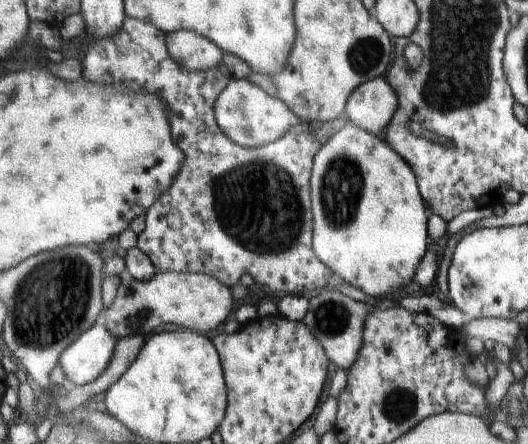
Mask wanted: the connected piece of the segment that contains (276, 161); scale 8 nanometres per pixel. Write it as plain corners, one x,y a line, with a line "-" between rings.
126,18
123,24
122,31
117,35
103,38
100,40
91,40
89,51
85,54
85,59
82,61
83,79
91,81
97,85
105,86
106,90
110,91
129,91
147,92
155,94
166,105
169,110
169,123
171,125
171,137
175,145
185,154
186,161
183,169
174,183
170,185
167,192
163,192
157,197
155,203
145,213
146,227
138,235
137,247
150,257
151,263
156,267
157,271
168,271
177,273
192,273
192,274
207,274
217,278
222,284
237,285
240,277
247,272
259,285
267,285
271,291
281,291
281,293
291,293
296,296
301,296
305,291
313,291
317,287
325,287
329,277
331,277
331,268
321,263
313,250
312,244
312,229
311,229
311,200
310,200
310,175
312,172
312,163
319,148
329,139
334,133
337,133
345,124
351,123
346,115
339,116
337,119
327,120
322,123
314,124
307,121
299,122
293,126
285,136
278,140
272,141
270,144
262,145
258,148
246,148
238,143
231,141
230,138
223,133
222,128
218,125
217,118
214,116
214,103
217,96
225,89
225,86
230,82
231,76
225,76
219,68
206,70
188,70
185,66
179,64
171,57
169,49
166,45
166,36
163,30
154,26
151,22
139,21
135,18

